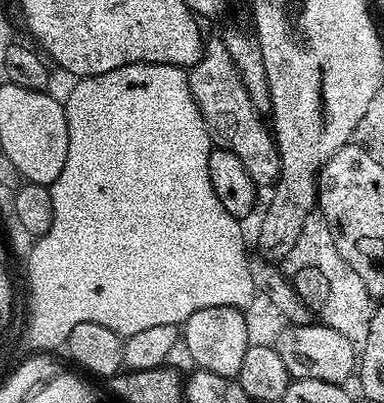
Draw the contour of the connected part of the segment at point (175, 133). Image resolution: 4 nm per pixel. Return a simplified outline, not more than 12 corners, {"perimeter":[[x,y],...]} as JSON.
{"perimeter":[[173,64],[77,79],[28,344],[253,297]]}

